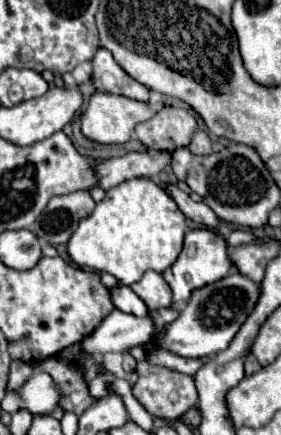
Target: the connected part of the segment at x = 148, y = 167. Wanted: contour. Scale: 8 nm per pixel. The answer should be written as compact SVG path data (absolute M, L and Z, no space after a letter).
M167 151L155 153L153 159L149 153L127 153L123 157L105 159L95 165L95 175L97 175L95 187L109 191L111 187L135 177L153 177L163 171L169 159L171 159L171 153Z

